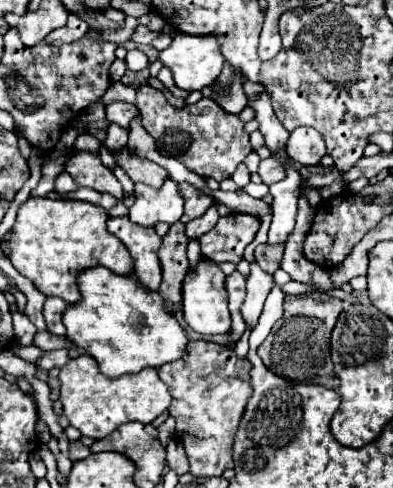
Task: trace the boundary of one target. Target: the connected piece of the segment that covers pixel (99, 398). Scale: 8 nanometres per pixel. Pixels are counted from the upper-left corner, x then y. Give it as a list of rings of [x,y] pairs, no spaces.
[[[78,355],[60,369],[60,401],[70,425],[82,435],[102,439],[122,423],[152,423],[170,407],[170,393],[156,369],[144,369],[138,375],[122,375],[122,379],[106,379],[98,371],[98,363],[90,355]]]

